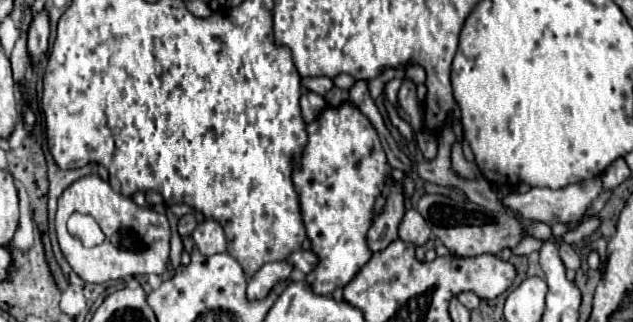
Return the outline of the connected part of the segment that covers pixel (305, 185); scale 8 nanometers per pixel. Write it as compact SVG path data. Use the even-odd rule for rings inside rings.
M349 102L333 108L327 106L321 116L307 126L309 142L301 156L301 168L293 172L293 184L301 198L301 212L307 228L307 236L311 240L311 250L317 254L319 264L313 274L309 274L307 282L313 286L317 294L329 296L337 286L347 286L357 272L369 262L371 250L367 246L367 232L373 224L373 206L381 196L387 176L391 174L391 166L385 158L385 150L379 142L379 136L369 122L369 118Z

